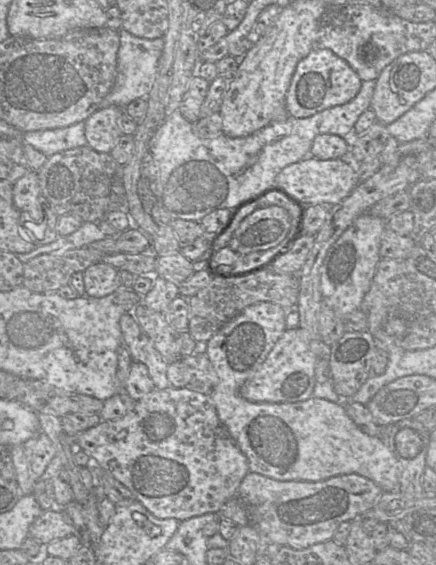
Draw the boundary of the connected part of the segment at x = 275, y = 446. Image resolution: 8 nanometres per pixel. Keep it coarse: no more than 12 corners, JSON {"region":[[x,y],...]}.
{"region":[[246,307],[207,341],[209,396],[249,471],[358,474],[399,491],[401,466],[342,404],[255,403],[241,386],[287,329]]}

